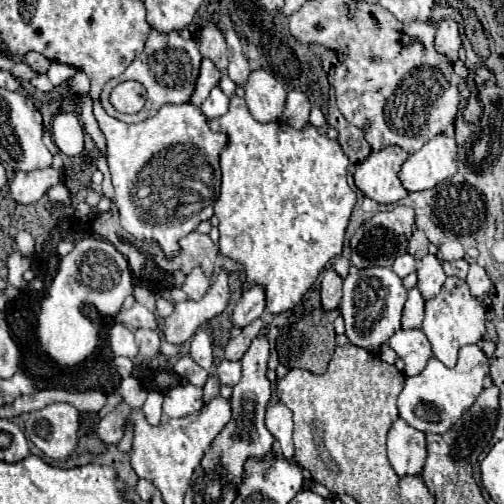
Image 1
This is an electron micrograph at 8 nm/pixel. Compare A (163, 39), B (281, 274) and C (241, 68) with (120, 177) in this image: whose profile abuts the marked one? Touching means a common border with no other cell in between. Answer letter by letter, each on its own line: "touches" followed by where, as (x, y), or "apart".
A: touches (143, 119)
B: touches (219, 160)
C: apart

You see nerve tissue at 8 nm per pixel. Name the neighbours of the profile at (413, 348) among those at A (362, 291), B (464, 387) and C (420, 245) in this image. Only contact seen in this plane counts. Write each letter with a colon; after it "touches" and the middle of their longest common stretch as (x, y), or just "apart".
A: touches (392, 335)
B: touches (421, 371)
C: apart

